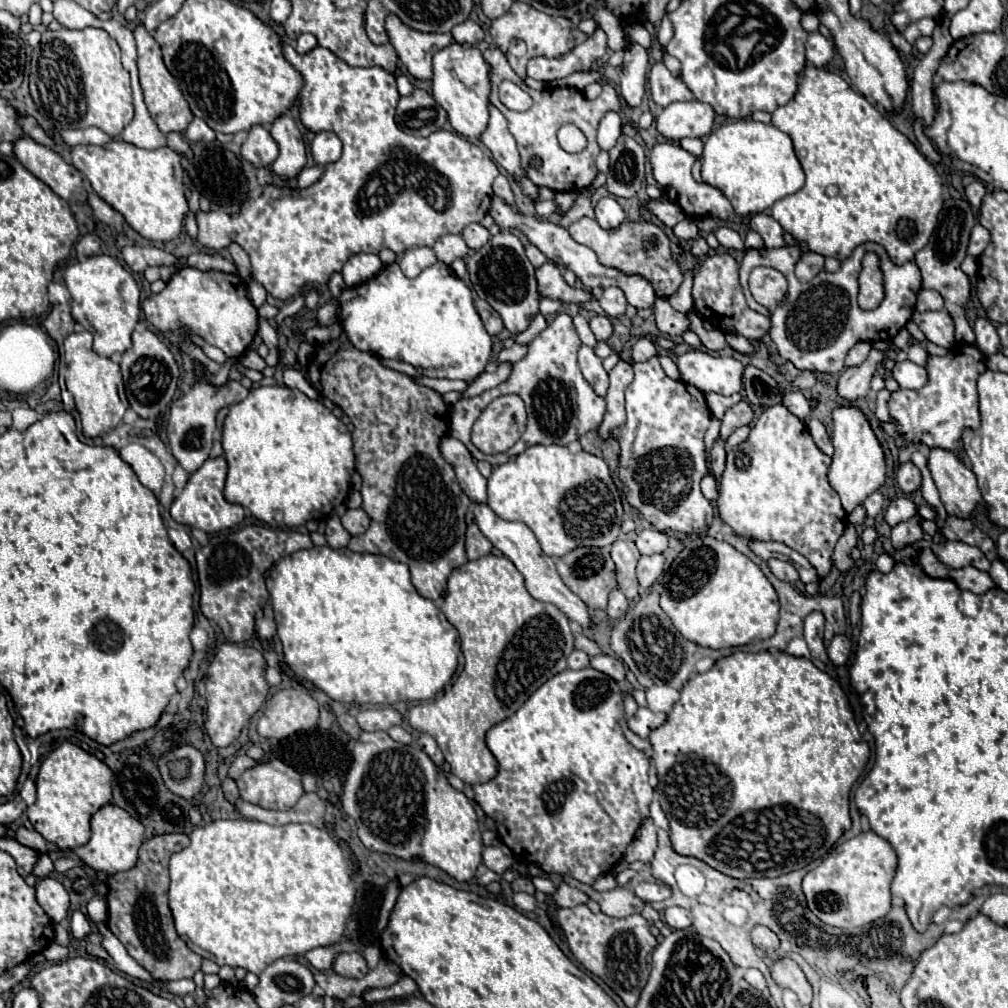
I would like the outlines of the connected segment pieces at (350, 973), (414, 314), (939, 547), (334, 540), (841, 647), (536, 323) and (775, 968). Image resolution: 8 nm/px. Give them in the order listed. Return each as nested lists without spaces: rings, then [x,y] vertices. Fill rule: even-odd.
[[[341,952],[333,962],[333,970],[345,978],[363,978],[369,972],[367,962],[359,952]]]
[[[443,262],[429,266],[413,280],[397,264],[389,264],[375,278],[345,288],[339,298],[339,320],[357,350],[379,358],[417,362],[415,368],[431,378],[465,380],[471,384],[485,372],[493,350],[493,340],[473,306],[469,286]],[[423,346],[431,346],[431,352],[441,352],[433,354],[427,366],[419,364]]]
[[[947,540],[947,542],[941,542],[941,544],[933,544],[931,548],[937,554],[937,560],[947,564],[949,568],[975,566],[979,570],[987,570],[989,564],[991,564],[979,548],[973,548],[973,546],[963,544],[963,542]]]
[[[331,514],[327,520],[325,536],[327,536],[327,542],[331,548],[347,548],[349,540],[351,540],[351,534],[347,534],[347,530],[339,522],[339,516],[335,516],[335,514]]]
[[[837,634],[829,648],[827,648],[827,654],[829,654],[829,660],[835,664],[835,666],[841,666],[847,662],[849,654],[851,654],[851,640],[845,636],[845,634]]]
[[[537,314],[535,318],[533,318],[533,322],[531,322],[531,326],[523,332],[523,334],[517,334],[515,336],[515,342],[519,342],[519,344],[527,344],[527,342],[531,342],[541,330],[545,330],[547,328],[547,320],[545,320],[545,316],[543,314]]]
[[[791,958],[775,960],[771,966],[771,976],[781,988],[793,990],[799,996],[801,1004],[811,1004],[811,998],[813,998],[811,984],[807,982],[805,974],[801,972],[801,968]]]

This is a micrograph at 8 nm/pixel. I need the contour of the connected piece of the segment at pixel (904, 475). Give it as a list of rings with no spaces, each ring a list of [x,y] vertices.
[[[911,460],[899,466],[899,470],[897,470],[897,486],[905,494],[911,494],[921,486],[921,470]]]

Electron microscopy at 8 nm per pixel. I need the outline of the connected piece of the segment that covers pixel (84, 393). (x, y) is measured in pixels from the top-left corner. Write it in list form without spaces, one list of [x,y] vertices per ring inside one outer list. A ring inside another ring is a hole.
[[[79,332],[79,334],[69,334],[65,338],[65,384],[67,390],[75,398],[75,406],[81,416],[81,426],[83,434],[87,438],[99,436],[101,432],[117,426],[127,410],[127,398],[123,396],[123,390],[119,388],[121,382],[121,372],[119,364],[113,362],[111,358],[97,356],[91,348],[93,336],[89,332]]]

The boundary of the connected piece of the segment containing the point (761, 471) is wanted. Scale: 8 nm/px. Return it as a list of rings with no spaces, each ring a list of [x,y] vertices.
[[[771,406],[767,410],[763,410],[763,414],[755,420],[747,440],[743,440],[739,446],[735,446],[733,450],[727,452],[727,466],[725,466],[725,472],[723,472],[723,478],[721,478],[721,490],[719,490],[719,498],[717,498],[717,506],[719,506],[719,514],[721,518],[743,538],[753,538],[753,540],[775,540],[775,542],[781,542],[793,550],[797,550],[801,556],[805,556],[813,568],[817,568],[817,574],[819,578],[825,578],[831,570],[831,554],[833,554],[833,548],[837,544],[837,540],[841,538],[845,526],[847,526],[847,512],[843,510],[841,506],[841,500],[839,500],[839,494],[833,490],[833,486],[829,484],[827,480],[827,472],[829,472],[829,466],[831,466],[831,458],[825,456],[813,442],[809,430],[807,430],[807,424],[801,422],[797,416],[793,416],[785,406]]]

